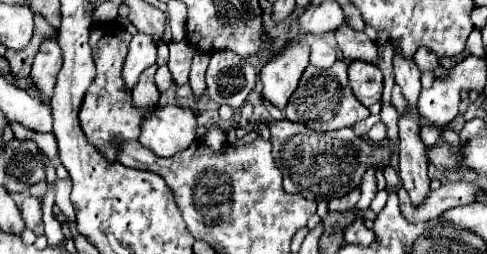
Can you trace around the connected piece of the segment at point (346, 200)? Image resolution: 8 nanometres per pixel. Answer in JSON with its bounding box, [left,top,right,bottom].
[329,188,361,212]

